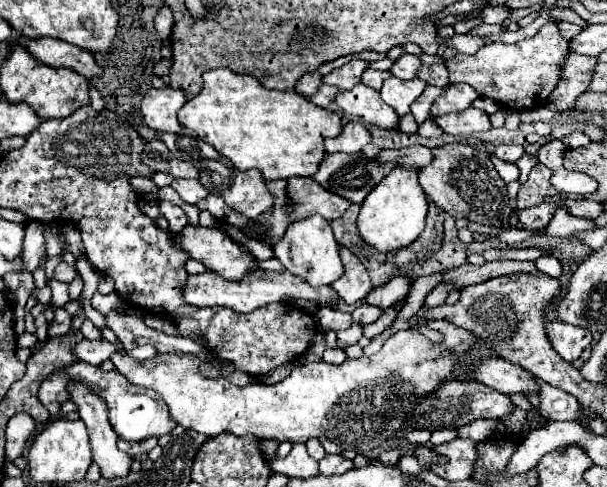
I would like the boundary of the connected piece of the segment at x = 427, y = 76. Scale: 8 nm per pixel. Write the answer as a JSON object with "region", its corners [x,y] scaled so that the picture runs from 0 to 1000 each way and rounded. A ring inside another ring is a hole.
{"region":[[[727,129],[694,133],[694,142],[687,146],[687,158],[707,175],[717,175],[717,179],[736,179],[740,175],[740,150],[736,150],[733,133],[727,133]]]}

